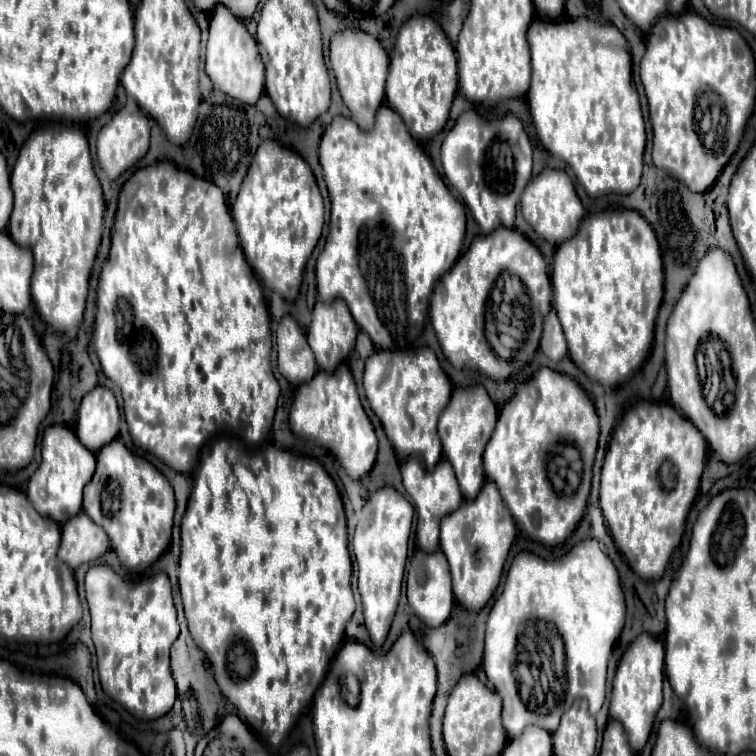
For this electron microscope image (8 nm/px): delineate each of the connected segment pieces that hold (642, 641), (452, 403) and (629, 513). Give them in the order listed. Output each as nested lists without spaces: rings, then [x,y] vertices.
[[[640,633],[630,643],[630,647],[626,649],[626,653],[618,663],[610,699],[610,717],[624,725],[628,743],[634,751],[640,751],[648,741],[654,715],[662,703],[662,683],[664,683],[664,645],[650,633]]]
[[[482,385],[456,387],[452,391],[452,397],[450,397],[446,409],[440,413],[438,435],[442,439],[444,457],[448,457],[448,461],[452,463],[460,489],[466,499],[474,499],[478,495],[480,487],[484,485],[486,477],[484,477],[484,467],[482,467],[482,453],[494,431],[496,417],[498,417],[498,407],[494,405],[494,401],[490,399],[488,391]]]
[[[638,401],[630,411],[624,413],[622,421],[614,429],[602,465],[600,509],[616,547],[624,553],[634,573],[638,573],[642,579],[660,579],[674,547],[680,543],[688,509],[700,487],[706,457],[708,443],[704,435],[692,421],[688,421],[668,403]]]

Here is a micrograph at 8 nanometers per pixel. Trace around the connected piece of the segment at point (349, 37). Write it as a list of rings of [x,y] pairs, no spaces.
[[[342,29],[330,39],[330,67],[334,71],[340,97],[352,111],[352,119],[362,129],[372,129],[374,113],[384,103],[388,63],[388,53],[380,45],[380,41],[362,29]]]

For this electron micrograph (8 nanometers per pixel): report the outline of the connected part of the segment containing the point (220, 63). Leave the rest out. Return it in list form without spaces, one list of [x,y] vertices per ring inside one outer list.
[[[218,3],[210,17],[210,37],[206,45],[206,73],[212,83],[226,95],[254,105],[264,93],[264,63],[256,39],[248,33],[246,25],[222,3]]]

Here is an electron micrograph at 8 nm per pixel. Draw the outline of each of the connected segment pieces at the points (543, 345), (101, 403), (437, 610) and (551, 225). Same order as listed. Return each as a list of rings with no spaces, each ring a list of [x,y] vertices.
[[[550,309],[548,315],[544,317],[544,333],[542,333],[542,339],[540,339],[540,349],[552,361],[560,361],[568,353],[564,331],[562,331],[562,325],[560,325],[554,309]]]
[[[94,387],[84,395],[76,421],[76,437],[90,451],[100,451],[118,435],[120,411],[114,391],[108,387]]]
[[[416,551],[412,561],[410,561],[410,569],[408,569],[408,577],[406,577],[408,589],[408,603],[414,609],[414,613],[432,627],[442,625],[450,613],[452,613],[452,605],[454,605],[454,593],[452,593],[452,575],[448,571],[448,561],[444,559],[442,551],[434,551],[434,553],[424,553],[424,551]]]
[[[544,169],[542,173],[538,173],[524,189],[520,205],[524,219],[532,225],[532,229],[542,239],[556,245],[564,239],[570,239],[576,233],[576,227],[580,225],[580,219],[584,215],[584,207],[574,189],[574,183],[564,169]]]

